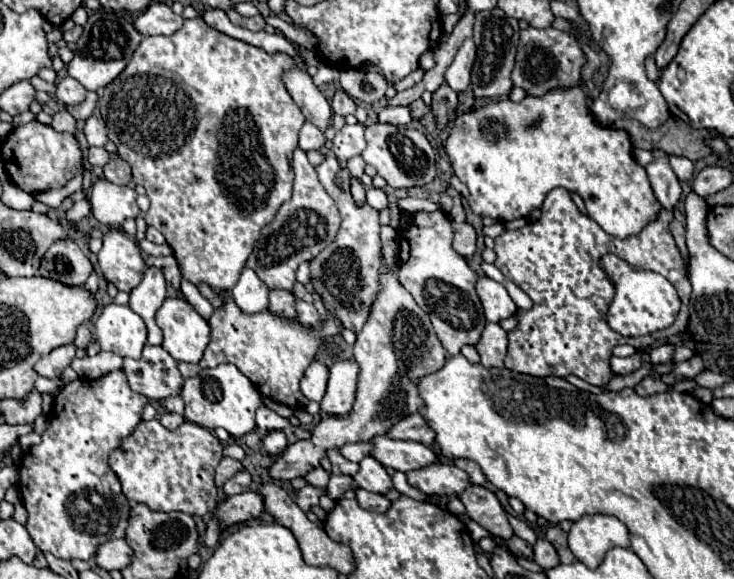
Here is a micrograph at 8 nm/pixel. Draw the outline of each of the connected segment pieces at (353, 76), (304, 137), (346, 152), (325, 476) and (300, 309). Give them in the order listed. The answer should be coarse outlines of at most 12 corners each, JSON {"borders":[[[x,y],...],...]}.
{"borders":[[[347,69],[339,85],[349,97],[373,103],[389,83],[379,73]],[[305,121],[299,133],[303,151],[321,149],[325,145],[323,131]],[[343,125],[333,139],[341,163],[365,149],[363,125]],[[317,467],[305,479],[313,487],[325,487],[331,473]],[[295,299],[297,321],[305,327],[319,323],[313,305]]]}

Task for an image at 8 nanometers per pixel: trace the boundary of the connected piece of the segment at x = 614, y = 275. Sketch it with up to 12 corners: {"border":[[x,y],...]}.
{"border":[[617,255],[599,267],[615,285],[613,331],[641,337],[675,321],[679,295],[663,275]]}

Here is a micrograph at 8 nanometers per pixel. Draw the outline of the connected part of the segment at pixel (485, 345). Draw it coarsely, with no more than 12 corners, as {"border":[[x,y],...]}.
{"border":[[487,323],[477,351],[485,369],[503,367],[507,333]]}

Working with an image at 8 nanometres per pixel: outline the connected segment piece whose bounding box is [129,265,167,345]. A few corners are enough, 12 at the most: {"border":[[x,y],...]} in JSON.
{"border":[[147,267],[129,307],[147,325],[147,345],[161,345],[155,313],[165,301],[165,277]]}

